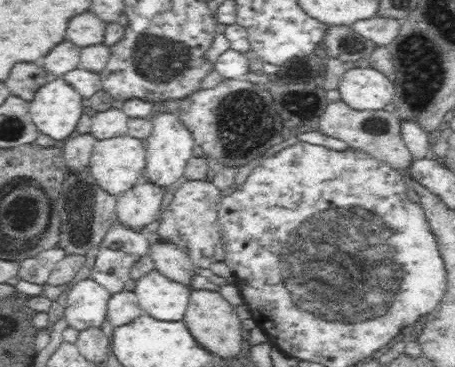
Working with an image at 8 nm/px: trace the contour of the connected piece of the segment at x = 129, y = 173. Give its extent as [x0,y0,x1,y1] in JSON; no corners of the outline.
[87,135,146,196]

